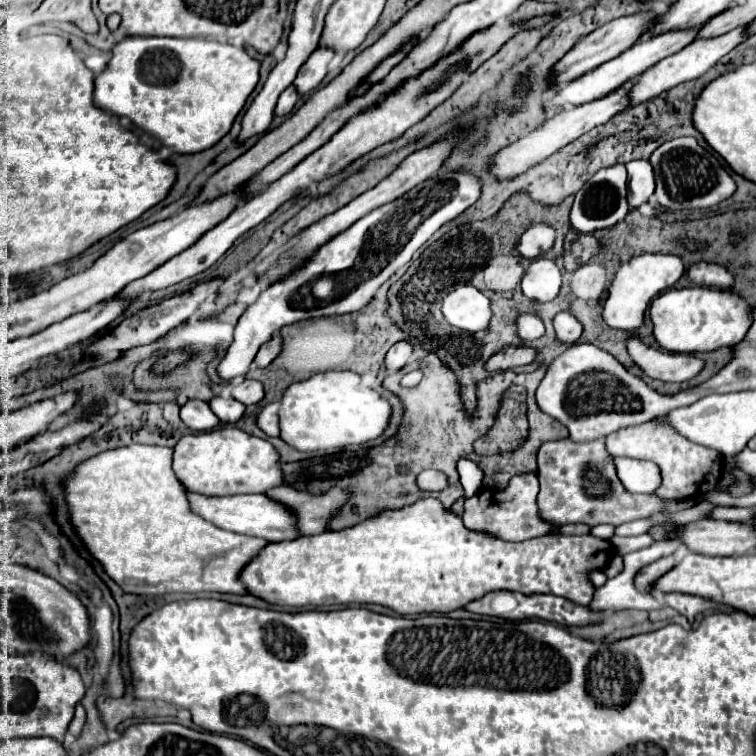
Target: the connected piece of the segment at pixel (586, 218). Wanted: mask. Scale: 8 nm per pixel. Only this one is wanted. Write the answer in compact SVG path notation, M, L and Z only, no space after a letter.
M613 165L599 169L575 195L575 203L569 213L569 223L579 233L593 233L619 223L627 215L627 171L625 165Z

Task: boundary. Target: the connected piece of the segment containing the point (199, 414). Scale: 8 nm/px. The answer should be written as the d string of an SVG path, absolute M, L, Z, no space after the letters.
M191 399L181 407L181 419L193 431L211 431L219 423L211 407L201 399Z

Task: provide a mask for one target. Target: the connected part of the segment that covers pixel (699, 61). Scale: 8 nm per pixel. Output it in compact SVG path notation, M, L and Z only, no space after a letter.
M747 23L747 25L739 25L739 27L735 27L733 31L729 31L729 33L725 33L725 35L719 35L719 37L695 39L695 43L683 47L683 51L679 51L679 53L675 53L675 55L671 55L671 57L659 61L655 67L651 67L649 71L641 73L641 75L639 75L641 79L635 83L635 87L631 87L631 95L635 95L635 103L647 101L647 99L651 99L651 97L655 97L655 95L659 95L659 93L663 93L663 91L675 87L677 83L693 81L693 79L697 79L699 75L707 73L721 57L725 57L731 49L735 49L739 43L743 43L743 41L749 37L747 29L749 29L749 23Z

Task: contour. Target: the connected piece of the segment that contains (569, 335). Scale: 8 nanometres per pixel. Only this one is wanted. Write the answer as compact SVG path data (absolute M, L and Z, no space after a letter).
M559 313L555 315L553 319L553 327L555 327L555 333L561 341L571 341L575 343L581 335L581 323L573 319L571 313Z

